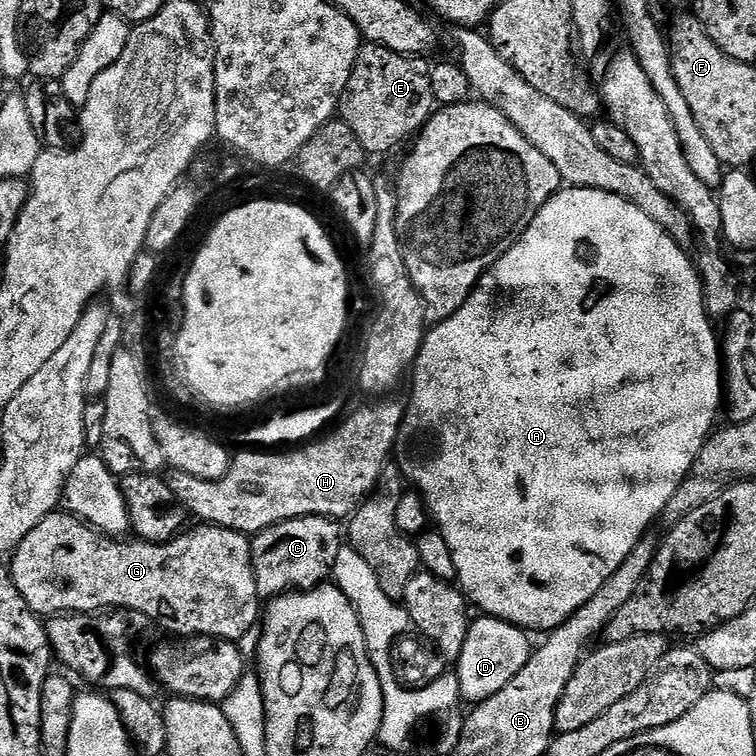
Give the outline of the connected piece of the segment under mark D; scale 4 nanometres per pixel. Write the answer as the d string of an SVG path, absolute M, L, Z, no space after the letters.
M481 615L480 620L473 619L468 626L465 642L462 643L460 657L454 665L454 674L460 683L460 694L469 705L482 703L490 694L498 694L522 666L532 657L534 644L531 644L529 633L514 624L498 620L495 616Z

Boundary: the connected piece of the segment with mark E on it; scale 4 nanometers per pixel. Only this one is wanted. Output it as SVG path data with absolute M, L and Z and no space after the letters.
M365 43L360 49L358 58L352 67L350 82L340 96L339 115L354 130L358 142L364 147L365 153L388 152L399 146L403 140L411 141L416 133L424 127L434 111L436 99L434 90L430 86L429 61L424 58L403 56L391 52L389 48L379 48L377 44Z

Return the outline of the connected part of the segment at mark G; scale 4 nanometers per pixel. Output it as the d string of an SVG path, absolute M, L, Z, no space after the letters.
M55 510L44 517L30 534L26 534L21 544L10 556L10 571L14 586L18 586L18 594L28 603L28 609L35 612L41 618L57 617L61 614L71 613L99 613L101 610L125 610L129 613L140 612L153 625L161 624L168 632L173 632L176 638L211 638L213 641L227 640L229 642L240 642L244 635L257 627L262 616L262 597L258 594L256 575L252 569L252 549L244 548L179 548L176 542L152 543L139 538L113 538L95 528L90 524L79 520L67 510Z

